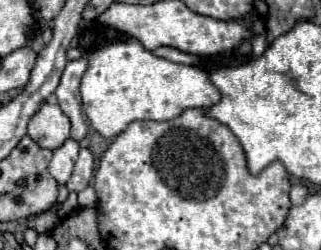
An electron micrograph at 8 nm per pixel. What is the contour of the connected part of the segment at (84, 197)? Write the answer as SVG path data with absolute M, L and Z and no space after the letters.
M87 187L79 193L79 205L81 207L97 207L97 193L93 187Z

